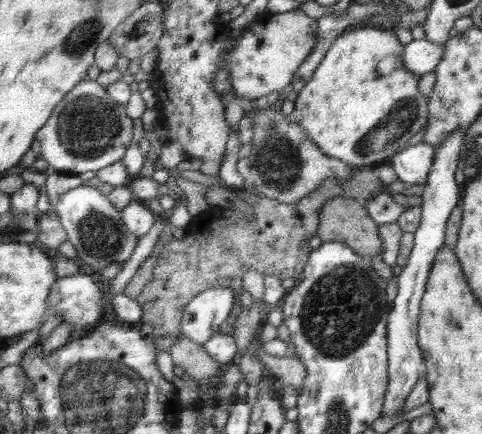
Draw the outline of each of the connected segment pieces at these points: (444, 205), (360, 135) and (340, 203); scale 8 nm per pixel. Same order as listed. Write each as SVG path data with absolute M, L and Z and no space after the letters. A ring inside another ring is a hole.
M456 130L451 132L447 136L447 140L441 144L440 148L436 148L435 163L432 164L431 173L428 175L427 182L425 183L425 189L421 194L423 201L421 203L422 208L422 222L419 224L419 228L412 233L414 236L414 247L411 252L410 259L405 264L398 277L398 293L393 300L391 320L387 323L387 340L390 342L390 358L391 358L391 387L388 388L386 399L383 404L384 418L400 418L404 414L403 407L406 403L406 398L414 389L415 384L418 382L418 369L423 363L422 351L417 343L417 332L419 329L419 314L421 307L421 300L428 284L427 276L430 274L432 263L435 256L438 254L438 250L444 245L445 241L445 228L447 220L450 214L457 206L460 206L460 193L458 192L458 184L456 183L455 174L457 168L463 163L464 156L461 150L464 149L463 138L465 137L466 130Z
M355 26L344 31L334 40L311 79L298 93L291 113L292 118L299 122L309 139L312 139L322 152L343 160L354 168L370 168L374 162L394 156L426 124L426 120L430 120L427 100L419 91L421 76L418 73L405 69L402 62L398 62L396 68L386 76L378 73L376 69L382 58L394 54L399 60L404 50L404 46L398 41L393 30Z
M336 197L324 203L320 212L319 243L338 241L347 244L360 256L368 255L370 258L382 254L382 239L378 235L379 225L371 219L365 204L359 200L346 197Z

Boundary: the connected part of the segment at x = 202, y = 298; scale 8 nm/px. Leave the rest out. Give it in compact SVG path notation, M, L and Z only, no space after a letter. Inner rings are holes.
M220 288L199 294L187 308L183 320L184 335L205 345L216 336L234 310L234 290Z

